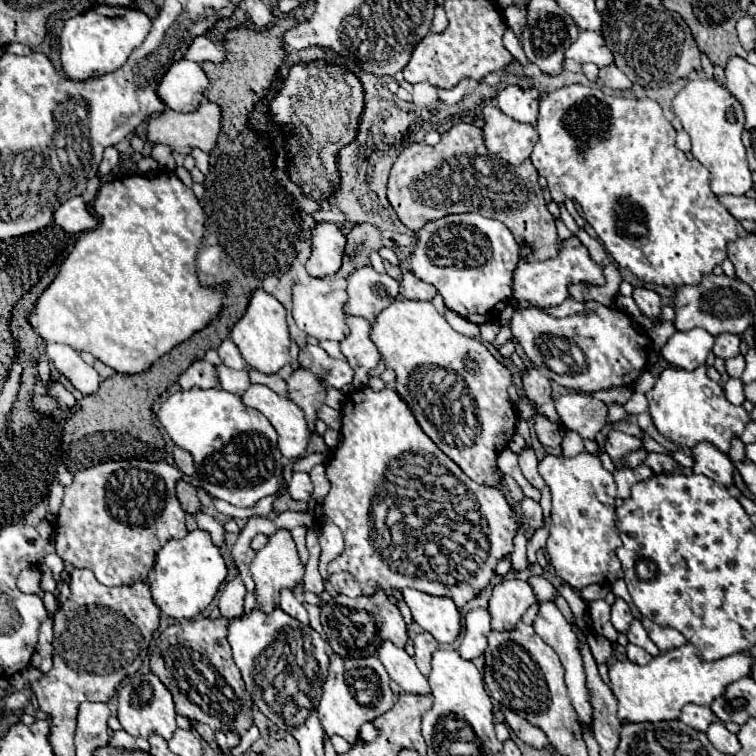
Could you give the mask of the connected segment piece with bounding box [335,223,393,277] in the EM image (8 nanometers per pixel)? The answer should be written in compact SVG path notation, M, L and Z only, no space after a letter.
M369 223L355 225L347 235L347 249L343 255L343 265L335 273L337 277L347 277L355 269L369 263L369 253L379 251L381 247L393 247L389 239L381 235L381 231Z

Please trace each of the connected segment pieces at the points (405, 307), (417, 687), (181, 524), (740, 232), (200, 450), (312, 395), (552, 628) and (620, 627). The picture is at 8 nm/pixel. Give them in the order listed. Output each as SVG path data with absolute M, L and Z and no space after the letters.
M395 299L371 323L371 341L397 373L395 389L415 413L421 429L463 473L483 485L499 485L497 455L515 433L517 411L507 399L511 371L477 339L457 333L427 301Z
M383 641L377 651L377 657L383 663L383 667L387 669L389 677L405 693L419 693L419 695L431 693L427 679L421 675L415 661L405 653L405 649L395 647L391 641Z
M143 459L105 461L75 473L73 483L65 487L57 515L57 555L73 567L91 569L97 581L107 587L145 581L153 569L155 553L167 541L187 535L187 513L175 497L175 483L181 477L183 473L165 461Z
M567 85L555 93L549 93L545 99L541 99L539 117L537 117L537 131L539 131L541 139L531 153L531 163L535 165L537 173L547 179L547 187L551 191L553 201L563 203L565 199L573 199L575 203L579 203L583 209L583 219L593 227L593 231L597 233L597 237L601 239L601 243L605 245L609 255L615 259L615 263L621 269L629 269L633 275L637 275L645 283L657 283L657 285L665 285L665 287L675 287L675 285L685 285L685 283L697 285L705 275L709 275L713 271L715 265L723 263L723 259L727 257L727 243L737 239L737 237L747 235L747 231L741 227L741 223L731 213L727 213L727 209L723 209L723 205L719 203L715 193L709 189L709 181L711 181L709 171L699 161L687 159L685 153L677 149L675 129L663 117L663 109L653 99L605 95L599 89L589 89L583 85Z
M223 389L177 391L161 403L157 421L177 447L191 453L197 479L207 495L235 507L251 507L277 491L283 469L273 427L259 411L245 407L237 395Z
M297 369L287 381L289 385L289 399L305 413L305 421L311 433L315 433L317 411L325 399L325 385L317 381L317 377L307 369Z
M539 601L539 613L537 613L535 621L533 621L533 629L535 629L535 633L537 633L545 643L549 643L549 645L555 649L555 653L559 655L559 659L561 659L561 663L563 663L563 667L565 667L565 681L567 681L567 689L569 689L571 703L573 703L573 707L575 707L575 711L577 711L577 715L579 715L579 721L581 721L581 723L589 723L593 709L591 709L591 703L589 703L589 691L587 691L587 687L585 687L583 661L581 661L579 649L577 649L579 641L577 641L575 633L571 631L571 625L567 625L565 617L559 613L559 609L557 609L557 605L555 605L553 601Z
M615 599L615 603L611 605L611 623L615 625L615 629L619 633L625 633L629 629L631 621L633 621L633 615L631 615L627 603L623 599Z

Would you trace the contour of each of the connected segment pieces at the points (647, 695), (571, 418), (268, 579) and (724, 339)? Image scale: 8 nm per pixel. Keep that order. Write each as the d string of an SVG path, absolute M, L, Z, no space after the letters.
M691 643L661 653L653 657L653 661L647 665L635 665L629 659L617 661L609 667L609 687L619 703L619 721L621 723L669 721L679 719L681 707L687 703L711 705L715 697L725 693L729 683L749 675L751 663L753 657L745 657L743 653L707 663Z
M565 393L555 401L559 421L565 429L579 433L583 439L595 439L607 419L603 401L585 393Z
M279 529L273 535L269 535L269 541L265 543L265 547L261 551L255 553L255 559L251 563L251 573L253 573L253 581L255 581L255 589L257 589L257 607L261 607L265 613L269 613L273 607L277 607L279 591L283 587L293 589L295 583L299 583L303 579L303 571L305 571L305 567L301 565L301 561L297 557L297 547L291 537L291 531Z
M723 333L719 337L715 337L715 345L713 345L713 353L715 357L721 359L729 359L739 355L739 335L731 335L731 333Z

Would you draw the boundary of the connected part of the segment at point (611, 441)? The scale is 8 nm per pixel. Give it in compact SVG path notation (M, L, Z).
M611 431L611 433L607 433L605 443L603 443L605 453L607 453L615 463L621 461L627 453L631 453L631 451L635 451L635 449L639 449L639 447L643 447L641 439L637 439L637 437L633 437L633 435L625 435L625 433L621 433L621 431Z

